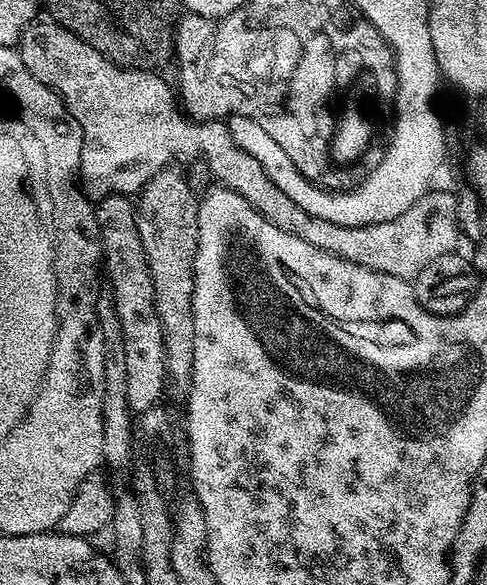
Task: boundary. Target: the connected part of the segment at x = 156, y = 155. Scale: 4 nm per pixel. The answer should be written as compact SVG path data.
M37 20L24 30L18 43L18 53L22 64L30 68L32 75L42 84L51 87L64 99L64 105L75 116L84 133L83 165L92 169L96 178L104 181L108 192L120 196L132 196L132 193L143 191L153 178L165 168L173 165L172 158L204 158L206 165L212 169L221 187L238 192L266 220L270 220L278 228L306 240L306 244L314 244L314 248L322 248L334 256L342 256L354 264L362 264L371 270L382 272L386 276L415 280L426 268L426 264L438 260L438 256L446 256L457 249L456 241L462 238L457 225L455 212L456 195L452 190L433 188L424 194L414 205L406 208L402 216L394 216L394 220L386 220L378 224L365 226L343 226L330 220L322 220L322 216L314 216L306 212L266 172L250 152L238 148L234 136L230 132L227 121L195 121L182 109L177 95L159 77L159 73L150 70L131 70L117 65L108 65L102 52L90 48L86 40L82 40L74 32L70 32L55 20Z

